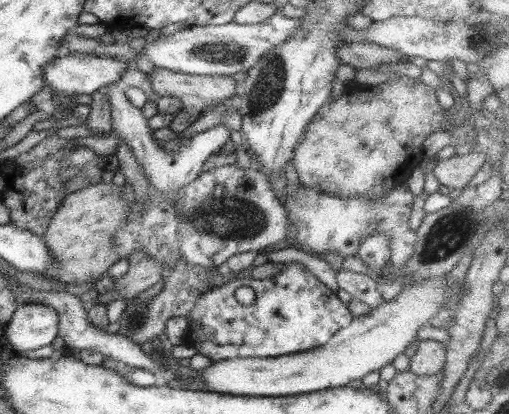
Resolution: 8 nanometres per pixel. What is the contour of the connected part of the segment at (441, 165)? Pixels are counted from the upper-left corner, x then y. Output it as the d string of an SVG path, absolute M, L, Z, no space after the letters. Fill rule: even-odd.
M480 147L465 155L438 160L432 170L433 175L444 191L464 190L473 175L478 174L486 156Z

